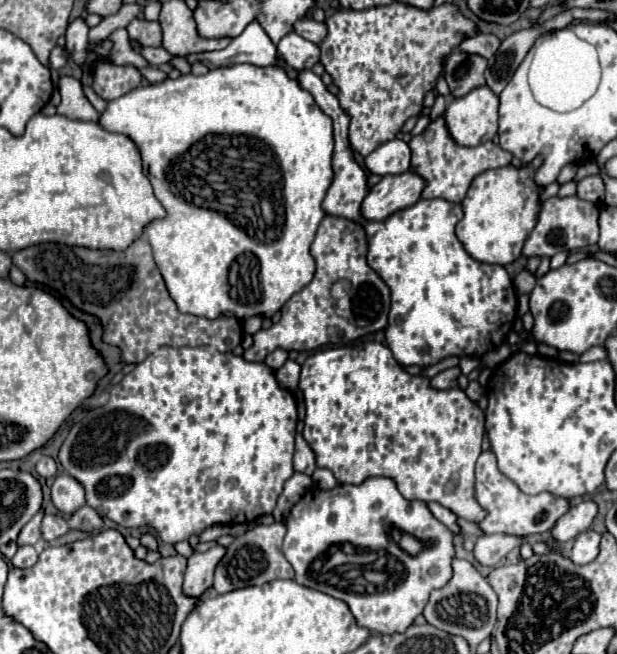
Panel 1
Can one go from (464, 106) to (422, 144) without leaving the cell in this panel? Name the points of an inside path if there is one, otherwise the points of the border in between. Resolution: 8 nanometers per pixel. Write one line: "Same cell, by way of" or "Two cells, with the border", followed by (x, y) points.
Two cells, with the border (444, 116), (447, 131), (451, 134), (453, 141), (457, 145), (476, 147), (487, 141), (492, 141)

